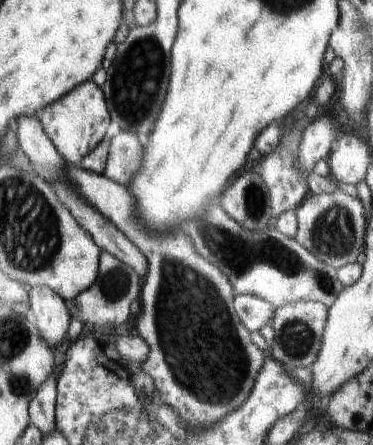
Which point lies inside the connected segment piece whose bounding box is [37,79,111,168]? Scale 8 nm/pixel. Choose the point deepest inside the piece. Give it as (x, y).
(76, 123)

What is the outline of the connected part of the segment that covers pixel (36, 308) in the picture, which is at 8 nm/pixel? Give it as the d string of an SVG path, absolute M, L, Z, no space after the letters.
M48 287L28 288L29 316L34 321L40 336L51 346L61 344L68 333L71 314L65 300Z

